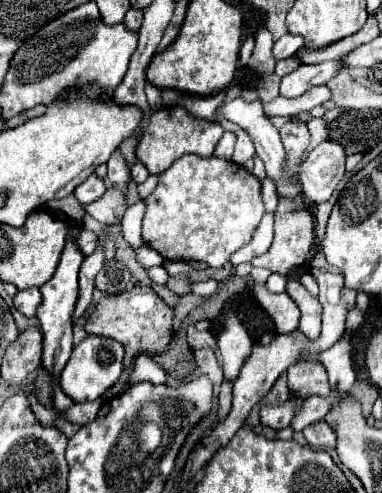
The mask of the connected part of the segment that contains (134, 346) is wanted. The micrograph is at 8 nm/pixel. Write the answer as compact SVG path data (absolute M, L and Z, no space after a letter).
M138 285L120 295L104 297L88 317L84 329L90 335L104 335L116 339L124 347L124 367L134 365L138 355L162 355L174 337L174 309L156 295L152 287Z

